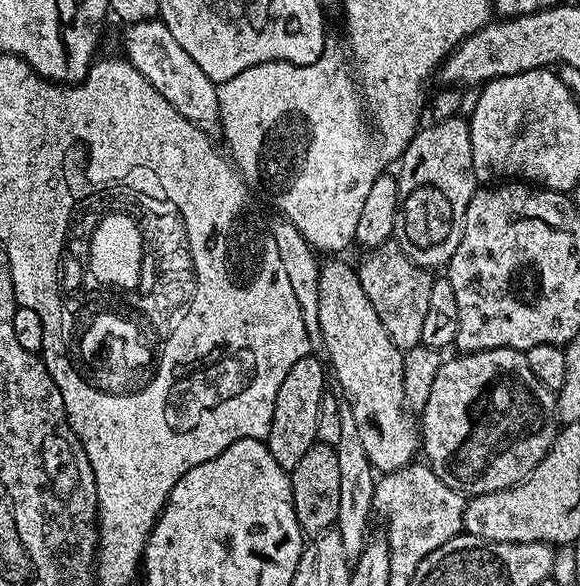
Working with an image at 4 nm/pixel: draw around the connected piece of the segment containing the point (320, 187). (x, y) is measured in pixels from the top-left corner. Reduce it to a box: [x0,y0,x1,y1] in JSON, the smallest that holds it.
[218,47,395,254]

